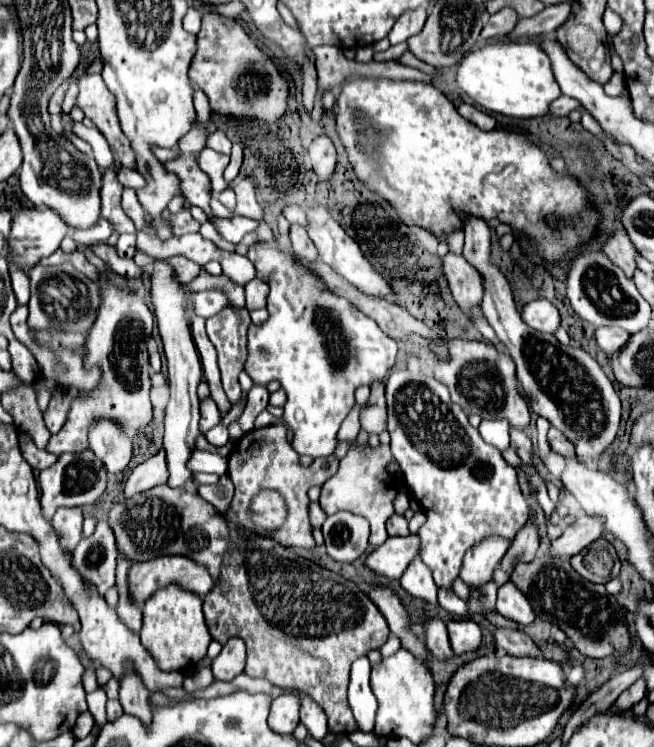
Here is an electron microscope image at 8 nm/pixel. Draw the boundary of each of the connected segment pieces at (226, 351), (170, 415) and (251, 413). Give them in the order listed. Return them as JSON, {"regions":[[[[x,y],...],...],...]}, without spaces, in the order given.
{"regions":[[[[226,306],[218,314],[206,320],[206,332],[210,342],[218,350],[218,366],[222,374],[222,386],[232,404],[244,400],[238,384],[238,374],[246,362],[246,330],[250,324],[248,310],[236,310]]],[[[156,260],[152,268],[152,302],[154,302],[154,314],[158,320],[158,330],[164,342],[164,354],[168,362],[168,384],[170,384],[170,402],[166,406],[166,434],[164,434],[164,452],[166,452],[166,462],[170,470],[168,484],[172,488],[180,488],[186,482],[194,482],[192,470],[188,470],[188,460],[192,452],[196,450],[196,438],[202,434],[200,432],[200,398],[196,394],[196,386],[202,378],[202,364],[198,350],[194,346],[188,318],[184,312],[184,292],[180,290],[180,284],[174,280],[172,268]]],[[[256,384],[254,388],[250,388],[246,408],[244,408],[242,416],[240,416],[240,426],[242,426],[244,432],[250,432],[250,430],[254,428],[256,416],[258,416],[262,410],[266,410],[266,406],[268,406],[268,394],[270,394],[270,392],[266,390],[266,386],[258,386],[258,384]]]]}

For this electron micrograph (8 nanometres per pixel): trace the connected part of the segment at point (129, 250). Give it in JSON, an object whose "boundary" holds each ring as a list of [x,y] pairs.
{"boundary":[[[122,234],[115,247],[120,257],[133,258],[136,251],[136,235]]]}

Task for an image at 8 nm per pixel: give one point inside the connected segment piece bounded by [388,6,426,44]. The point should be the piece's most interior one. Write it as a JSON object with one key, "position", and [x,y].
{"position":[411,22]}

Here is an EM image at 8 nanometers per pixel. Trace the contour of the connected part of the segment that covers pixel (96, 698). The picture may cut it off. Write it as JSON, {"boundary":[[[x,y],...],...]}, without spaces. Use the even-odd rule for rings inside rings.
{"boundary":[[[98,688],[90,694],[86,694],[86,700],[88,700],[88,710],[94,716],[94,724],[100,730],[108,722],[108,718],[106,718],[106,692],[102,688]]]}

